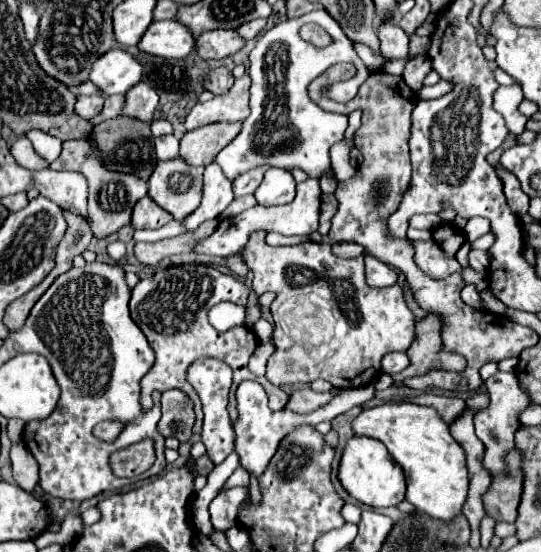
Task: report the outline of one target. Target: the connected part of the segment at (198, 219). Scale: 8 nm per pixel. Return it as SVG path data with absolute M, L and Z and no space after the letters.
M208 164L204 168L204 188L202 188L202 204L180 220L180 224L186 228L186 232L194 232L202 222L218 218L224 208L234 200L232 196L232 182L224 180L224 174L216 164Z

